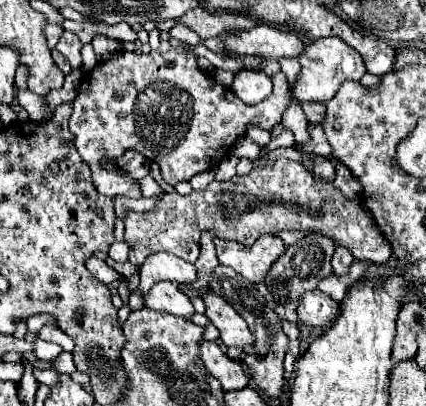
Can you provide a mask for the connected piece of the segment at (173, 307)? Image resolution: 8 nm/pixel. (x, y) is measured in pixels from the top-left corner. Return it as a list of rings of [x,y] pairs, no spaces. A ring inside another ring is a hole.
[[[168,281],[156,283],[150,289],[150,293],[144,297],[144,303],[150,309],[180,315],[184,319],[192,319],[192,315],[196,313],[192,301],[174,283],[168,283]]]

